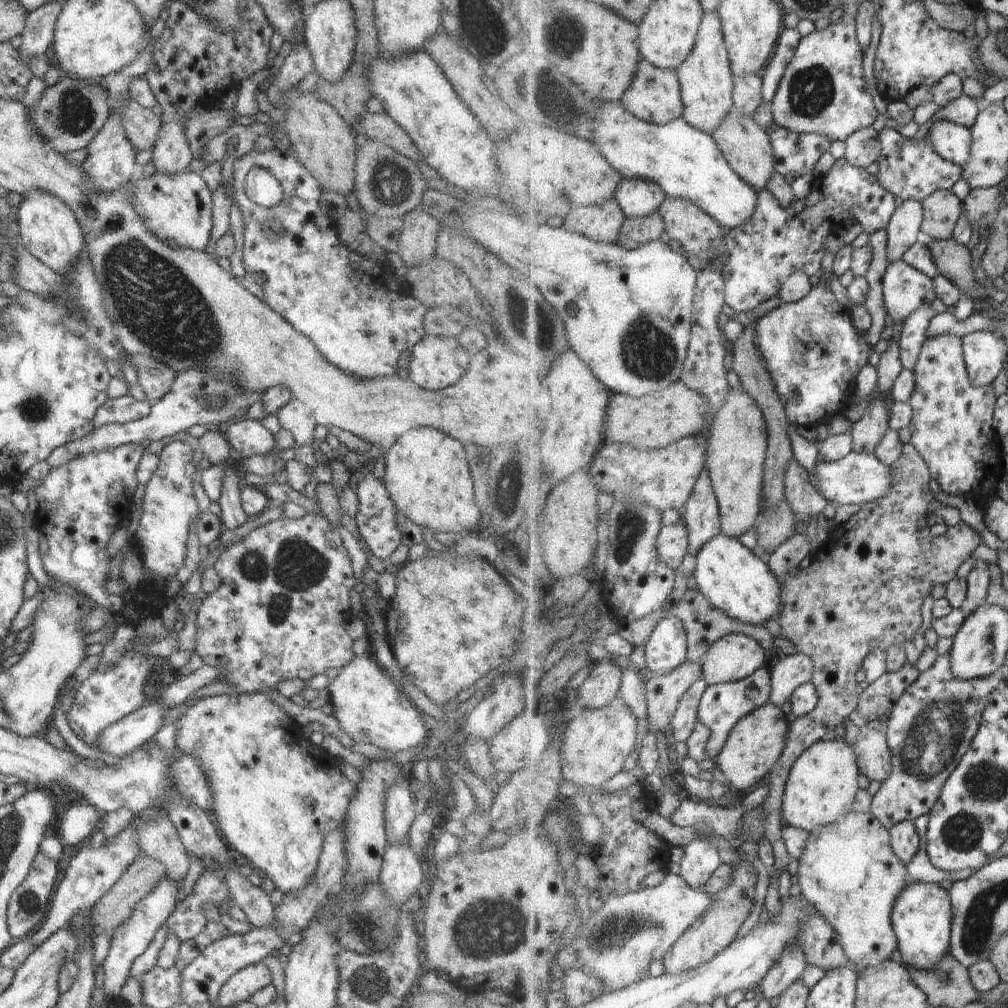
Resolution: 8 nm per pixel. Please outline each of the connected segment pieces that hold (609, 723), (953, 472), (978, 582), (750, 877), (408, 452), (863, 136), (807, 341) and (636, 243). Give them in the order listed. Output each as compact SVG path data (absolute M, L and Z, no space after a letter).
M621 695L606 708L583 709L568 726L562 744L564 779L578 786L602 788L608 780L624 771L624 764L638 744L640 720Z
M942 334L935 338L929 338L924 346L920 361L915 371L918 385L912 396L911 406L914 408L914 420L910 424L913 434L912 443L916 450L924 456L924 460L931 466L933 479L935 479L948 495L960 496L964 492L974 492L976 480L986 482L986 472L982 468L976 468L976 462L986 462L984 446L976 440L988 438L986 432L994 430L994 408L996 408L996 395L991 386L984 387L972 380L972 374L968 372L968 360L964 340L956 334Z
M982 560L976 561L973 570L969 574L969 594L968 600L962 610L967 618L978 612L986 603L992 586L992 570L988 567L989 563Z
M742 861L736 867L734 882L732 886L726 886L724 890L715 894L712 908L700 918L684 936L676 942L676 946L668 952L663 964L667 974L682 974L700 968L702 964L712 962L720 952L724 952L728 946L738 939L738 932L744 926L744 922L752 914L754 908L754 894L756 894L756 884L759 873L754 863Z
M410 428L390 446L385 454L386 474L383 482L395 511L402 512L408 520L419 527L426 526L431 533L444 532L467 534L468 528L478 529L481 525L480 513L476 507L476 496L472 484L472 474L468 468L465 449L458 440L454 440L436 430L436 428Z
M864 128L847 142L847 160L857 168L866 169L883 158L884 144L876 128Z
M822 277L821 283L814 286L810 296L796 303L783 303L755 322L756 344L760 346L764 360L774 378L780 397L787 405L788 416L792 424L800 427L818 426L819 423L830 423L846 406L855 408L856 380L859 372L869 363L870 355L882 345L872 346L867 340L867 331L858 331L851 314L852 310L838 303L838 298Z
M654 212L646 218L630 216L624 224L624 232L620 232L617 244L626 249L640 250L644 248L644 244L661 240L664 232L667 233L667 225L660 212Z

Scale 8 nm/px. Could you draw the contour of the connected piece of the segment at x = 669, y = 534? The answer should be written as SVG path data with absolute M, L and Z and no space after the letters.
M684 524L664 526L659 537L659 554L665 564L677 569L686 560L691 546L691 533Z

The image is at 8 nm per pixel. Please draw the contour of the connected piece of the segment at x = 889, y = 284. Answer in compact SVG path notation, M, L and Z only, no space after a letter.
M905 259L891 264L885 278L885 302L891 318L905 322L905 320L911 319L917 312L920 312L920 308L934 306L938 299L934 278L920 272L914 266L908 264Z

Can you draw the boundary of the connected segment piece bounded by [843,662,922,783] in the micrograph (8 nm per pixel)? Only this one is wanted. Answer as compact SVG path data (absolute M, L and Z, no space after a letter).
M910 662L900 672L884 674L877 682L870 683L858 697L859 708L846 720L846 735L843 737L856 748L861 773L866 774L872 781L886 782L892 774L892 750L889 744L890 718L895 712L894 708L898 700L920 680L920 676L922 676L920 670Z

